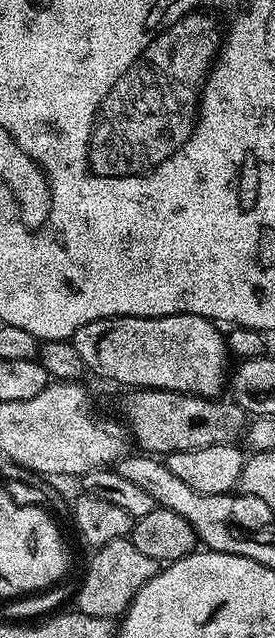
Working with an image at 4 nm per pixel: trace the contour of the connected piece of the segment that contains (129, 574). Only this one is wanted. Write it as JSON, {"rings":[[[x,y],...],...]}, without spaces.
{"rings":[[[128,538],[108,542],[93,555],[82,585],[76,588],[77,611],[92,618],[109,620],[121,617],[130,607],[134,595],[160,571],[159,561],[148,558],[148,554],[140,554],[140,550],[136,550]]]}

